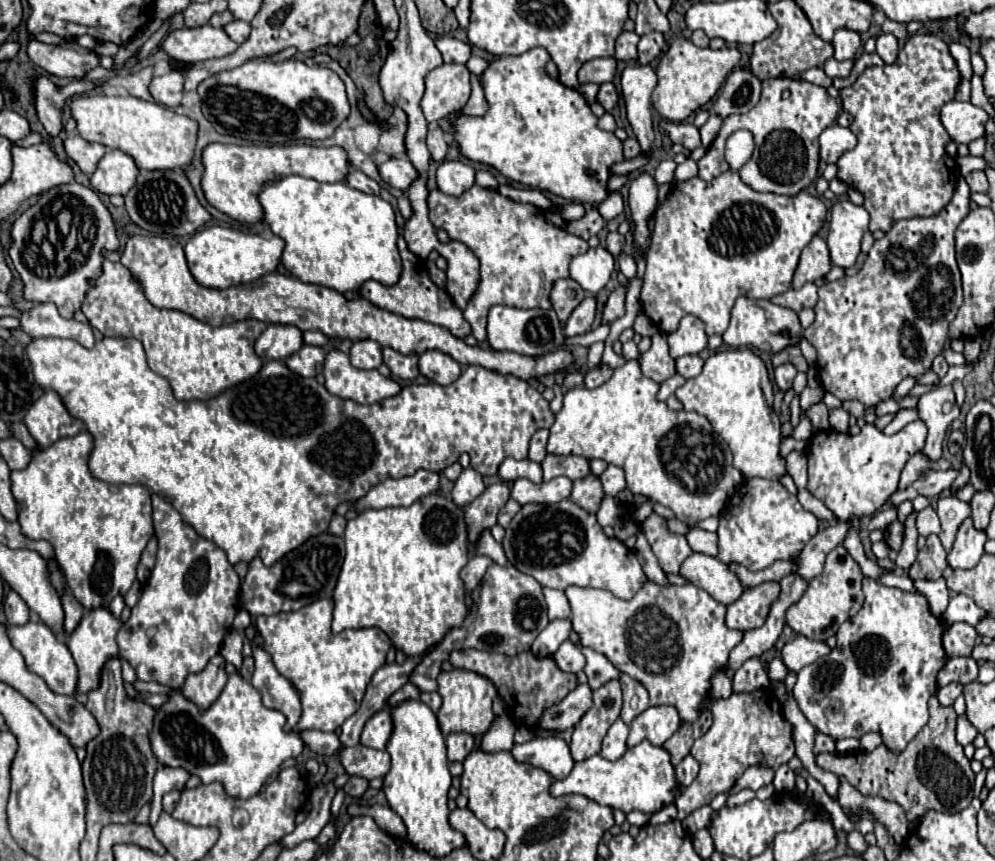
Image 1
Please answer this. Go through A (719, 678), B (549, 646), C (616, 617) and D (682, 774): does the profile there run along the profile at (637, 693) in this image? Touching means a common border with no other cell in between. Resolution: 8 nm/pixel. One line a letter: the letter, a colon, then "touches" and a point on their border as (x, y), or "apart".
A: apart
B: apart
C: touches (641, 684)
D: apart

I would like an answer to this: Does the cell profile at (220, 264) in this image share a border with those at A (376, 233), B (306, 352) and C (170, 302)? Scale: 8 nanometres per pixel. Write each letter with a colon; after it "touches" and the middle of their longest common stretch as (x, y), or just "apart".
A: touches (283, 245)
B: apart
C: touches (217, 288)

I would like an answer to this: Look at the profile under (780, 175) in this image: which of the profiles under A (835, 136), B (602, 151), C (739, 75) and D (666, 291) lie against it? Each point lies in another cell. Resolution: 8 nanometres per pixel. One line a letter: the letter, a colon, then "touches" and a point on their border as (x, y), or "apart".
A: touches (818, 139)
B: apart
C: touches (750, 108)
D: touches (766, 191)

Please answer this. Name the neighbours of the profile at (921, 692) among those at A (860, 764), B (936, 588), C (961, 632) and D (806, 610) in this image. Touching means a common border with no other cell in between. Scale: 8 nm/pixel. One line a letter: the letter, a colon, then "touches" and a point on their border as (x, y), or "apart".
A: touches (914, 736)
B: touches (928, 605)
C: touches (942, 642)
D: touches (858, 610)

